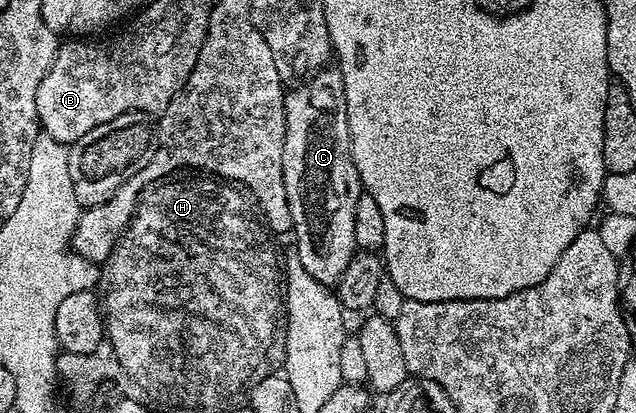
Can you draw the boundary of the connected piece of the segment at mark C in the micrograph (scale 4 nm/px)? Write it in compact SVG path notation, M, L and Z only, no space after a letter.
M328 66L297 84L300 85L284 98L286 142L282 146L282 178L286 186L286 202L290 202L292 232L296 236L294 255L300 259L310 278L335 286L358 251L354 238L354 206L358 206L358 198L362 195L360 175L352 157L344 83L339 67Z

